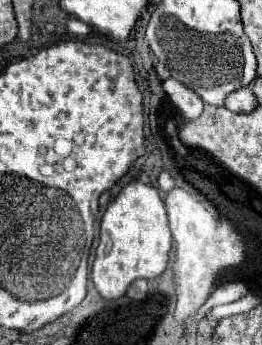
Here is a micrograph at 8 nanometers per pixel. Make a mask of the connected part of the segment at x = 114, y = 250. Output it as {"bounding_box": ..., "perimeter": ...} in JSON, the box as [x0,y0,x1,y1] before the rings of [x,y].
{"bounding_box":[91,180,171,300],"perimeter":[[[133,180],[117,194],[117,198],[107,206],[101,218],[99,246],[95,250],[95,260],[91,266],[91,278],[95,282],[95,288],[107,300],[123,296],[133,280],[157,278],[167,266],[169,250],[171,232],[167,226],[161,192],[151,184]]]}

